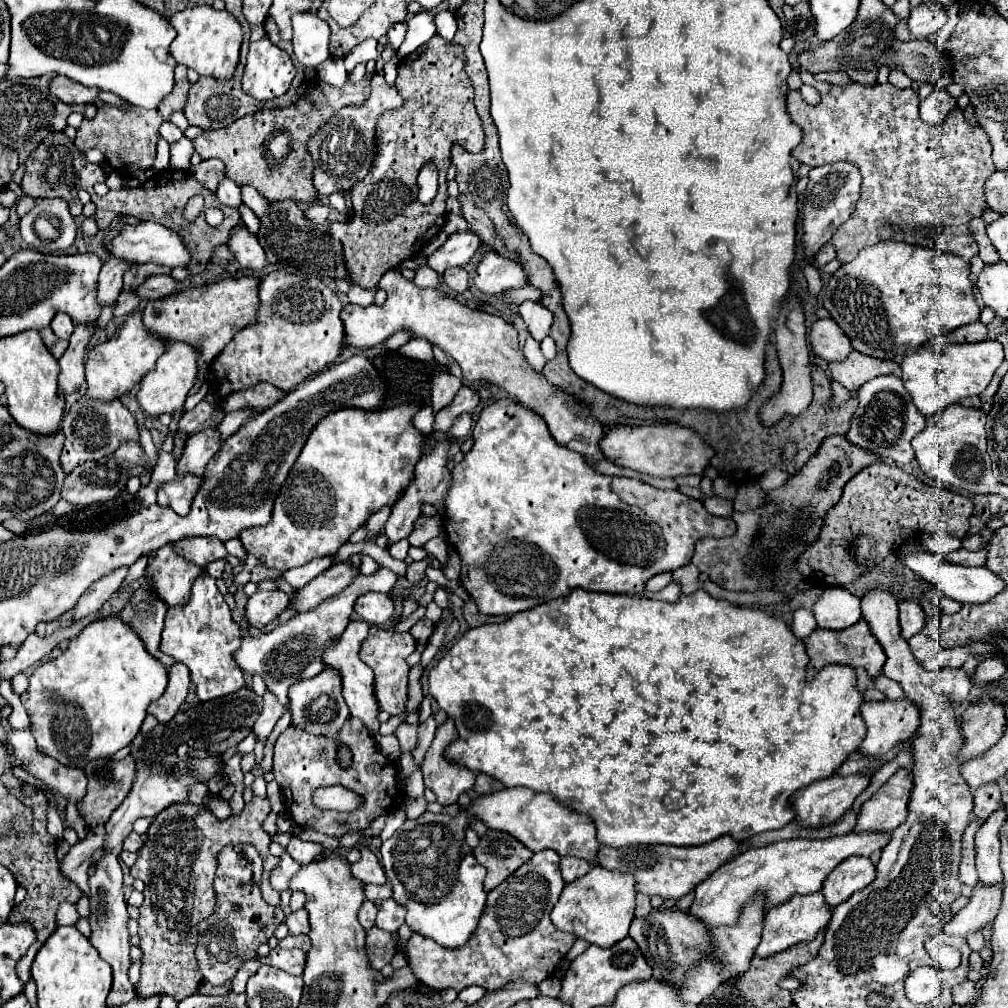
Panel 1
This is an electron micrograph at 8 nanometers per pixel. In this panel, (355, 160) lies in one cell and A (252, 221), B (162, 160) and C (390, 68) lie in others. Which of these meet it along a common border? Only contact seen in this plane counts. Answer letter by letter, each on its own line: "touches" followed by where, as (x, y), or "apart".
A: apart
B: apart
C: touches (386, 82)

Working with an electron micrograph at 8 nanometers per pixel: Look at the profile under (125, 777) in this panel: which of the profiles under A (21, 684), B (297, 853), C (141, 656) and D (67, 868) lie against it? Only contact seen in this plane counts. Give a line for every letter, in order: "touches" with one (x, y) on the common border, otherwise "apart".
A: apart
B: apart
C: touches (96, 759)
D: touches (97, 824)

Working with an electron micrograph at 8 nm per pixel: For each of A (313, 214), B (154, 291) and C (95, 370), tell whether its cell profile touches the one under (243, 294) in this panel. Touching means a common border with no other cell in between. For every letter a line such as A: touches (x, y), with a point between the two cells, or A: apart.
A: apart
B: touches (165, 297)
C: touches (149, 331)

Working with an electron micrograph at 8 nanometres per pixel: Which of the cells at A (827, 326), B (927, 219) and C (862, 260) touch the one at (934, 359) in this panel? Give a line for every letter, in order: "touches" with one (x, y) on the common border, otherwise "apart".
A: apart
B: apart
C: touches (913, 349)

